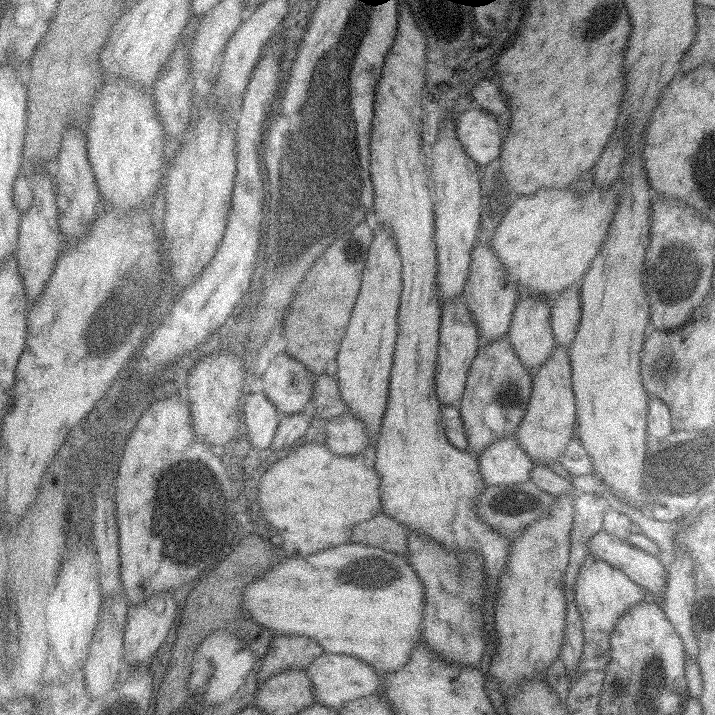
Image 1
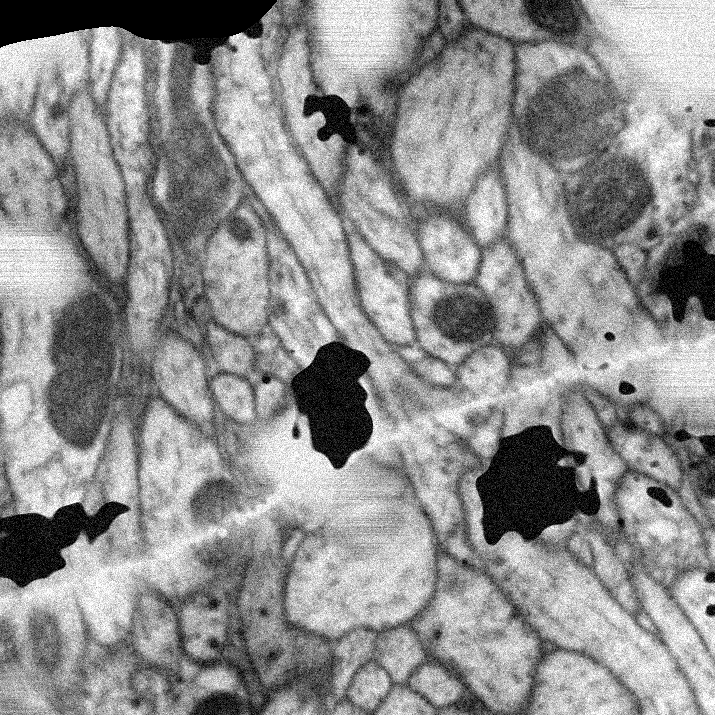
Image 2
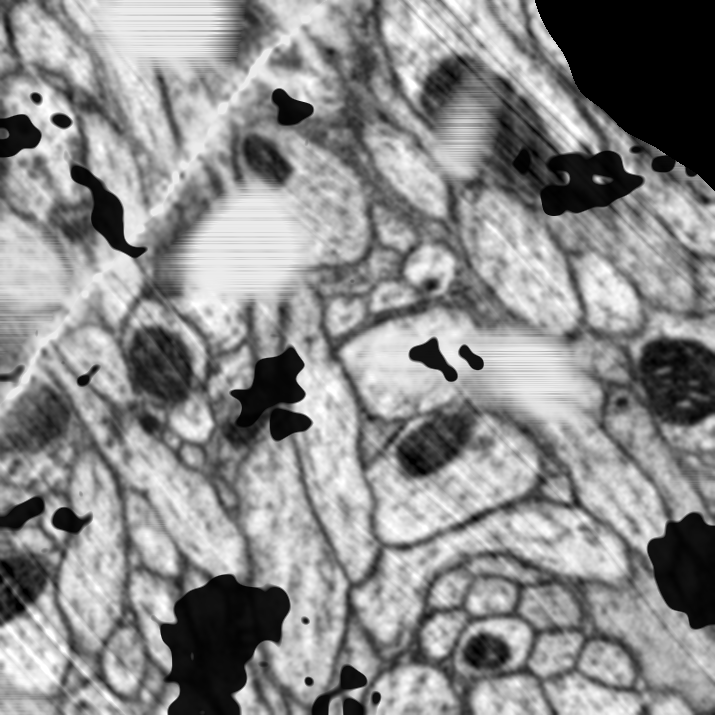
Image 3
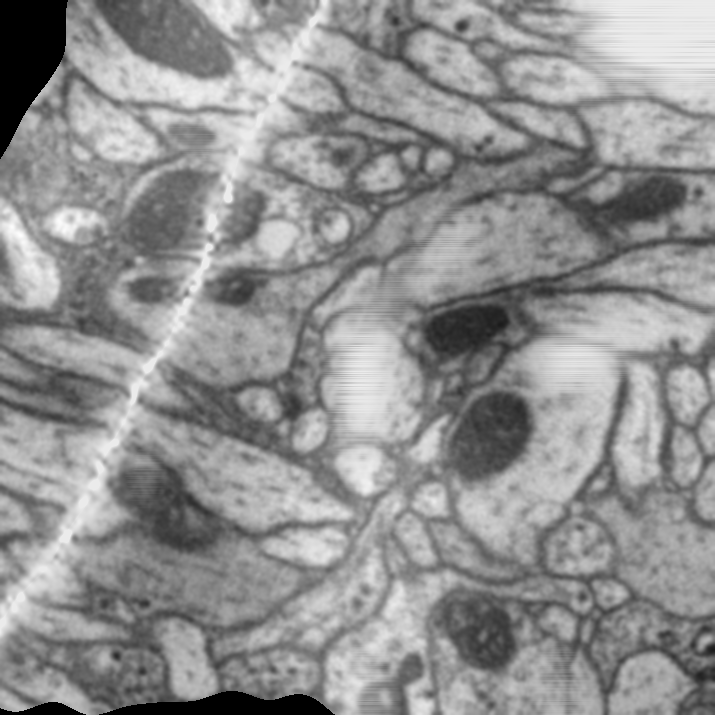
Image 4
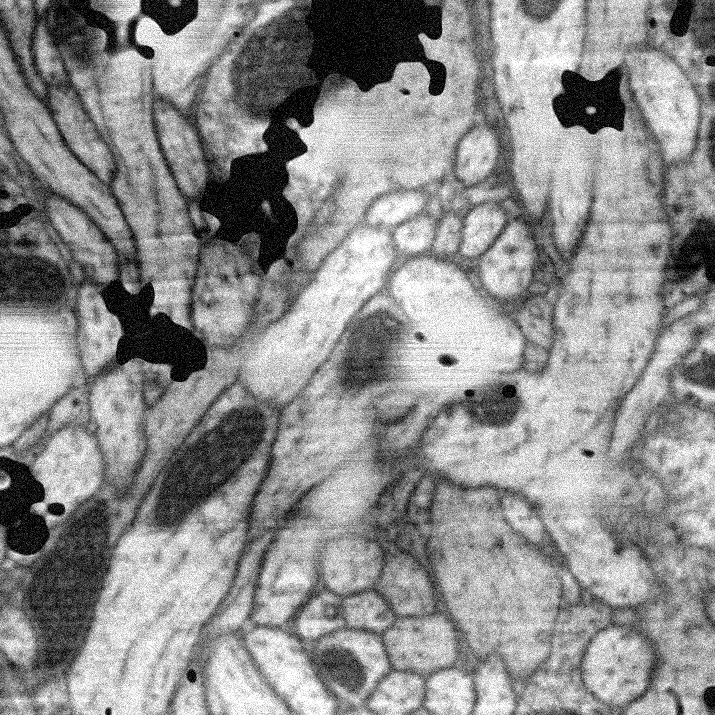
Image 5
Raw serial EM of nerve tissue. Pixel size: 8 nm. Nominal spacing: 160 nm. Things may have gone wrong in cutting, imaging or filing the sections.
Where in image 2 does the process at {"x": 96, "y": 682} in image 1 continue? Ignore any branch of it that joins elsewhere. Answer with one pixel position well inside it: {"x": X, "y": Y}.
{"x": 156, "y": 637}

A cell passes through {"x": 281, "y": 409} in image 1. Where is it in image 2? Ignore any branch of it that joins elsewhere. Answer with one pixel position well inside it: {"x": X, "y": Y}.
{"x": 233, "y": 355}

